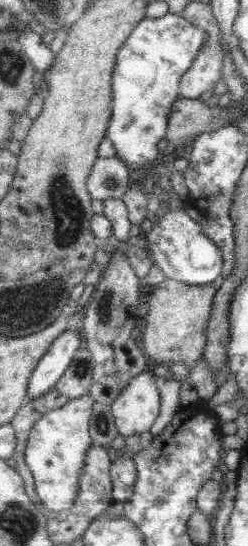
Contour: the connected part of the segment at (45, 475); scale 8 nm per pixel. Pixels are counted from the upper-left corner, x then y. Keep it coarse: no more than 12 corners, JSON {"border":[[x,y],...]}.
{"border":[[89,394],[43,414],[24,458],[47,512],[77,497]]}

